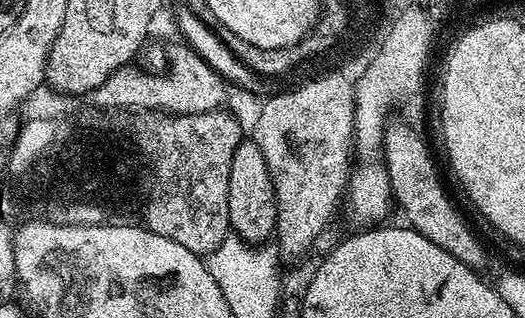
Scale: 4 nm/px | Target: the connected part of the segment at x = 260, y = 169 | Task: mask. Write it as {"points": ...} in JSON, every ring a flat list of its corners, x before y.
{"points":[[243,139,232,155,232,171,228,171,228,219,233,236,239,237,247,245,265,245,275,236,278,228,278,200,272,183,268,163,264,163,264,151,253,139]]}

